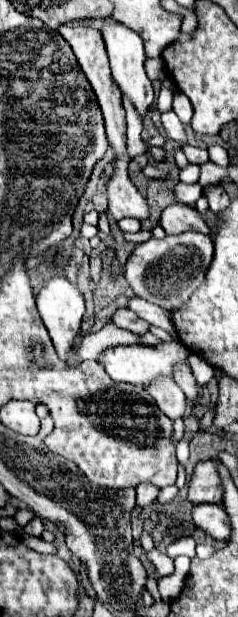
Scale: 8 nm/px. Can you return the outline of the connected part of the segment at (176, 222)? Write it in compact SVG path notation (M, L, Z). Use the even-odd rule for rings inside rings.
M181 203L169 205L169 207L163 209L161 227L165 229L167 235L183 233L183 231L189 231L189 229L195 229L195 231L201 231L201 233L211 233L211 229L205 225L201 215L193 207L187 207L187 205L181 205Z

